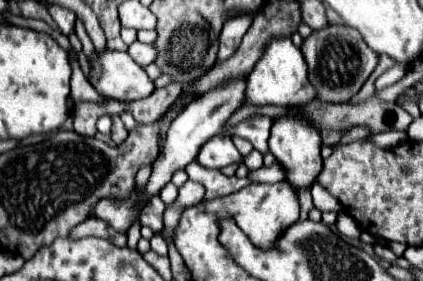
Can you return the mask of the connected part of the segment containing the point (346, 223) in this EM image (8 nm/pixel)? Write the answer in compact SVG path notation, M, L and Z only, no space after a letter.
M344 210L338 212L338 218L336 218L334 228L336 228L336 232L340 236L346 236L346 238L358 238L360 232L362 232L360 226L358 226L358 222L350 214L346 214Z

